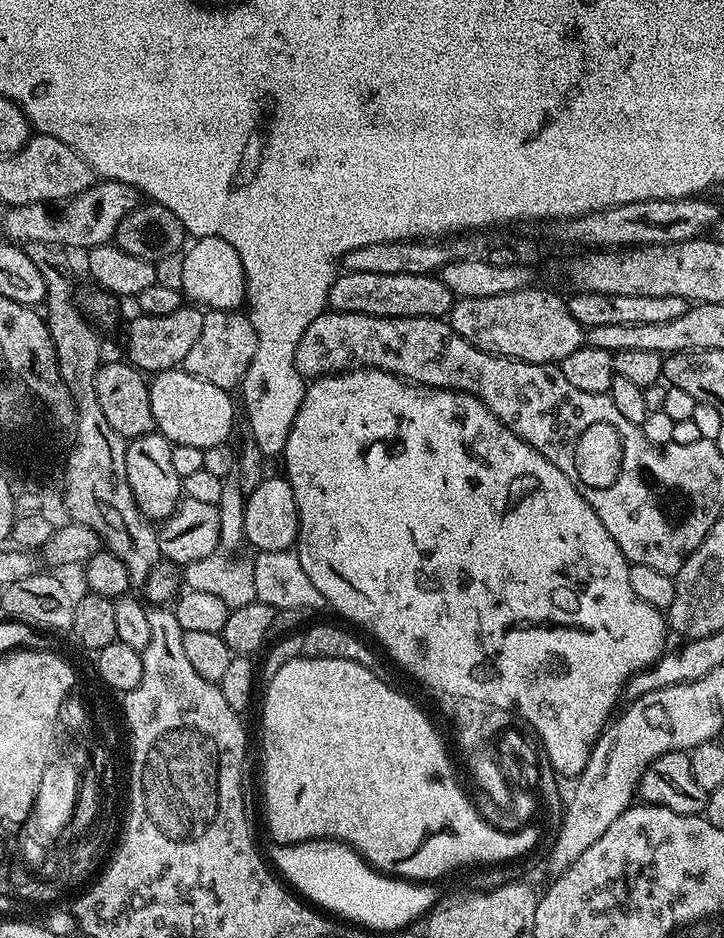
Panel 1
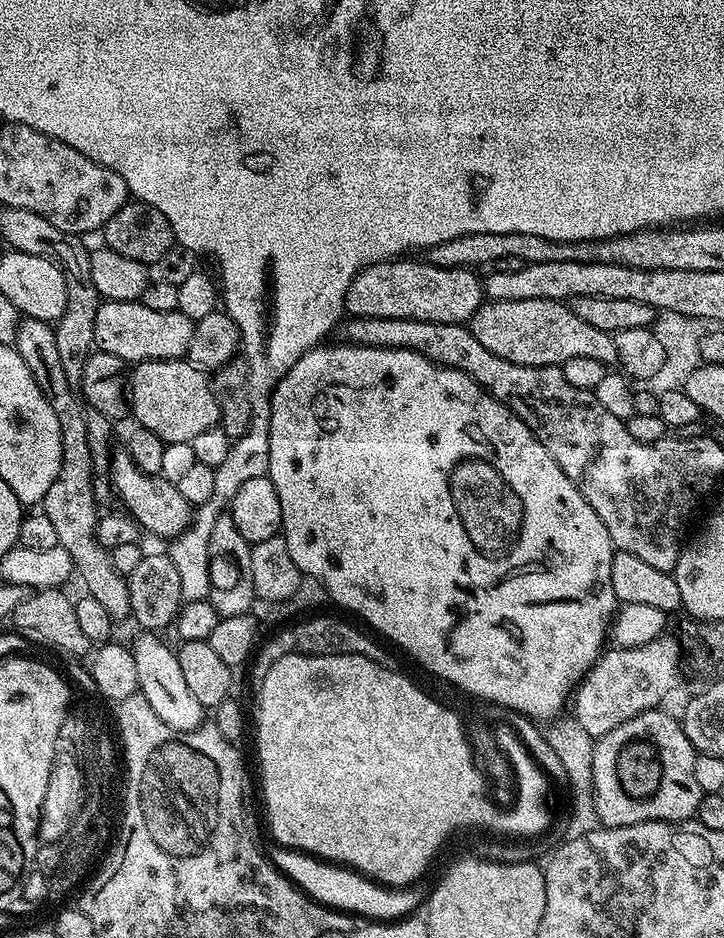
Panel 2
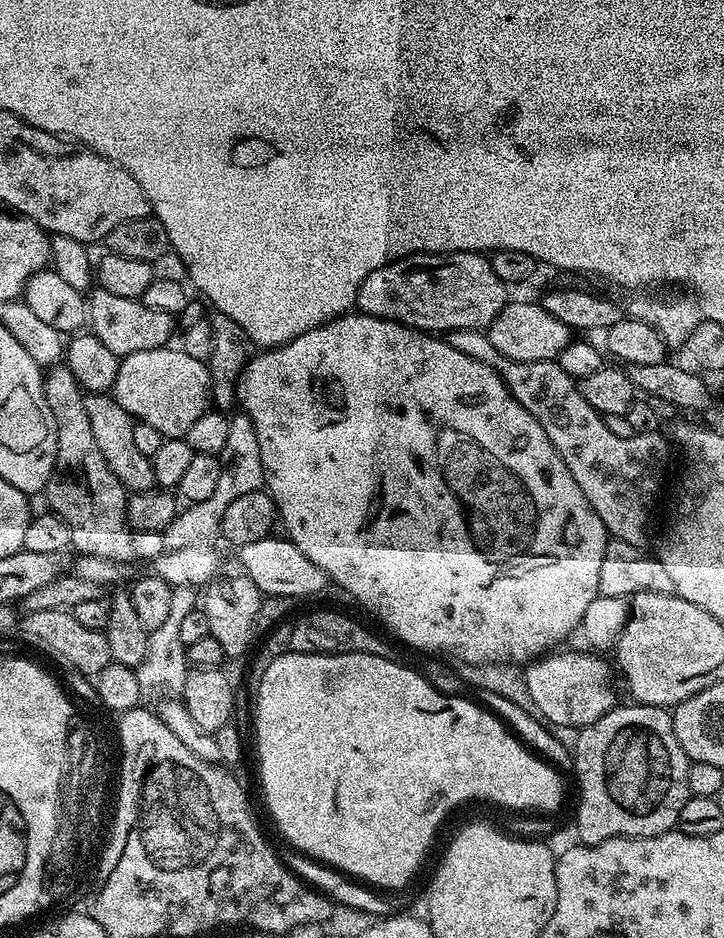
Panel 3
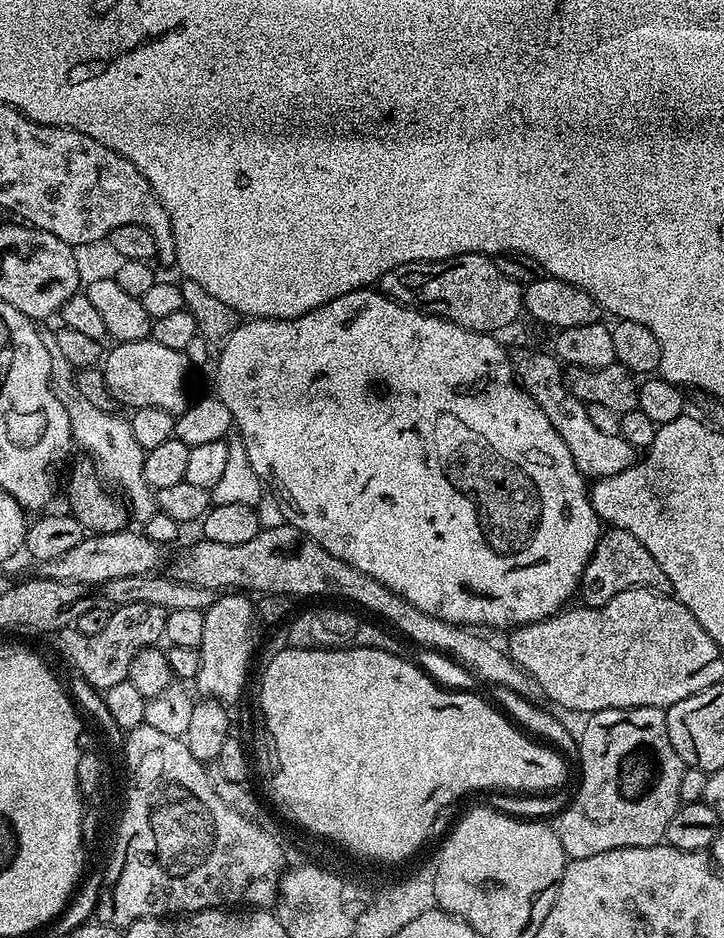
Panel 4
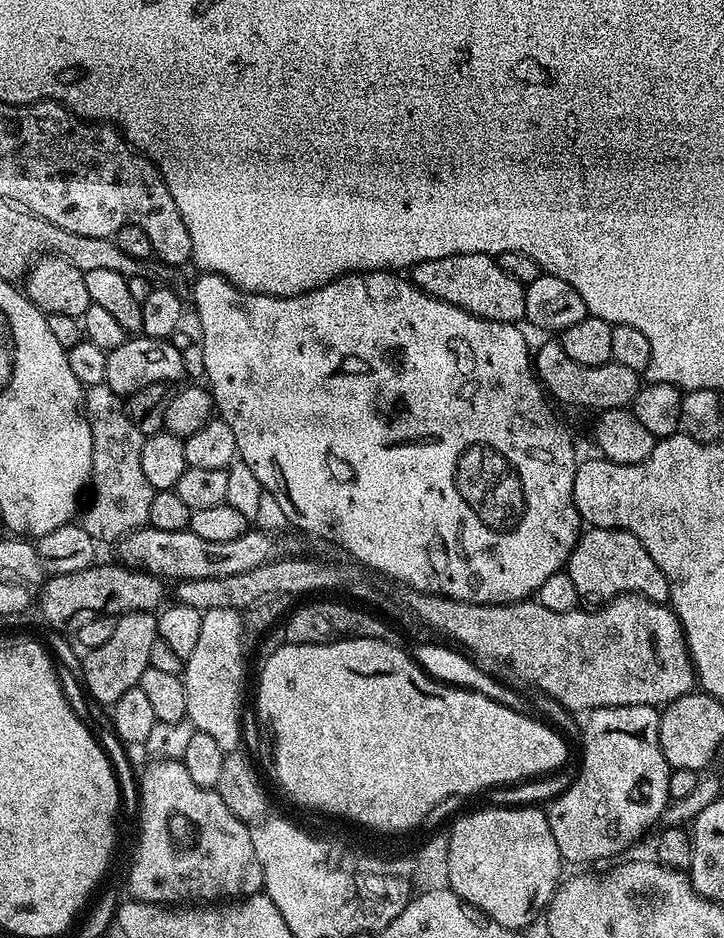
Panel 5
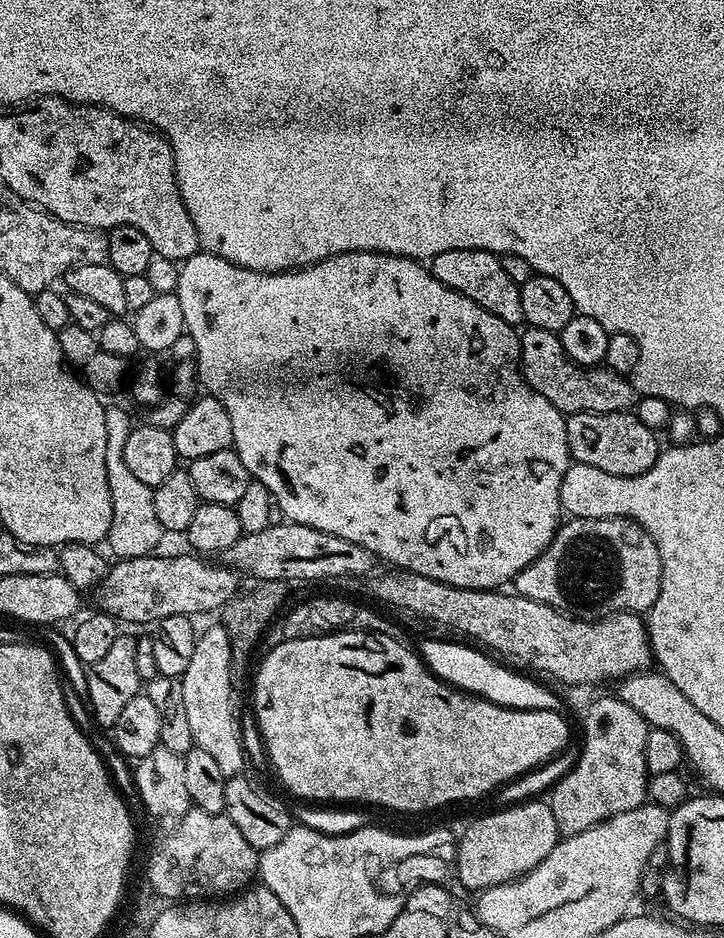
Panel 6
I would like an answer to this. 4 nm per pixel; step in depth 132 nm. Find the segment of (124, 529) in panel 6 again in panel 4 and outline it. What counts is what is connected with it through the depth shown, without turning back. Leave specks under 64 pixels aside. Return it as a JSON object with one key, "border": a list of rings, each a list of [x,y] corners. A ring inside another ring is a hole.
{"border":[[[55,342],[49,343],[47,347],[50,354],[50,382],[54,398],[62,402],[62,410],[66,410],[70,418],[70,430],[75,445],[95,464],[96,471],[99,472],[100,479],[105,485],[111,486],[119,493],[133,521],[143,522],[146,518],[150,518],[158,511],[156,497],[154,489],[144,480],[142,466],[145,451],[134,439],[134,430],[130,430],[130,419],[115,416],[112,410],[99,408],[94,406],[94,402],[89,402],[76,385],[77,369],[72,368],[70,362],[66,362],[62,350],[58,350]]]}

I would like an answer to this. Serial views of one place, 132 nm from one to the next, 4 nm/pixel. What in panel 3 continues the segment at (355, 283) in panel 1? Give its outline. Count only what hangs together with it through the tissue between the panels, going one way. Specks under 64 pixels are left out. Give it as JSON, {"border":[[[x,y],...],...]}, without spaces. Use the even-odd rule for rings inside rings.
{"border":[[[478,252],[417,254],[378,266],[356,291],[355,307],[363,315],[393,320],[429,334],[447,334],[467,328],[487,329],[509,303],[509,289],[494,274],[487,255]]]}

